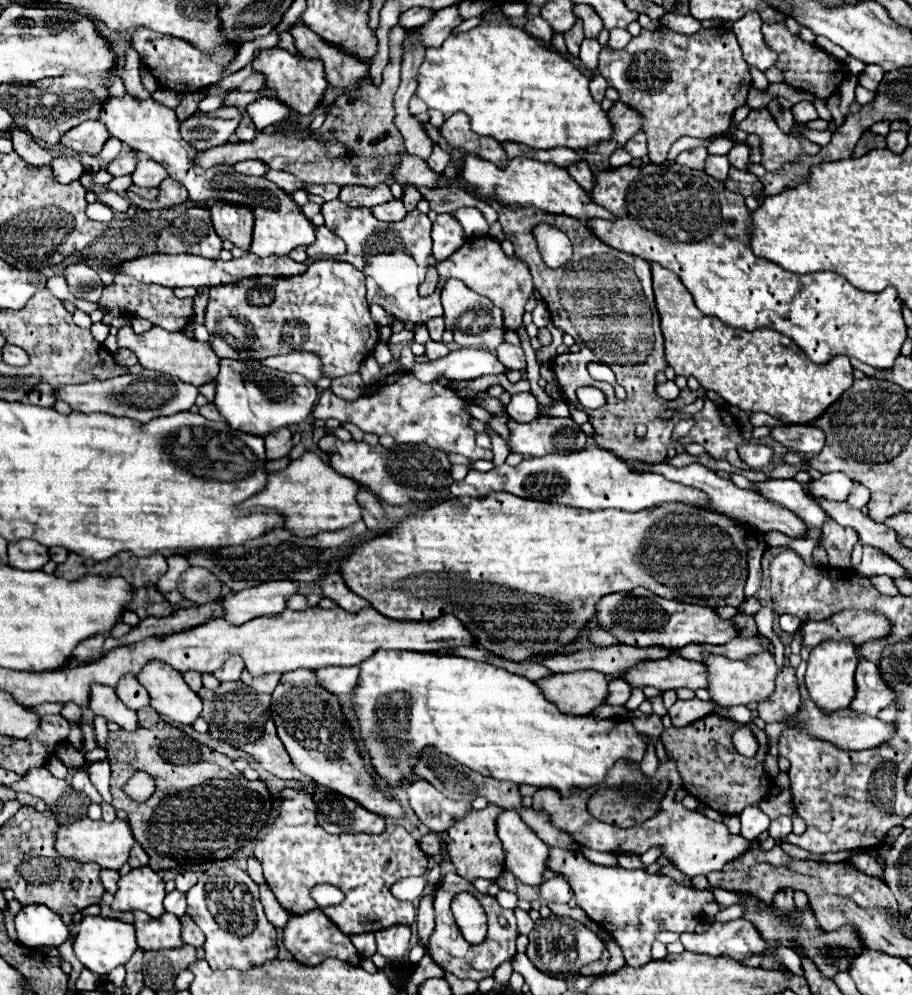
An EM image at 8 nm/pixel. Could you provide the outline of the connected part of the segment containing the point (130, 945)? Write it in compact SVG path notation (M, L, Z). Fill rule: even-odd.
M86 916L80 922L80 932L74 938L76 958L98 976L108 974L116 966L124 966L136 950L138 950L138 944L134 936L134 926L112 918L102 918L102 916Z

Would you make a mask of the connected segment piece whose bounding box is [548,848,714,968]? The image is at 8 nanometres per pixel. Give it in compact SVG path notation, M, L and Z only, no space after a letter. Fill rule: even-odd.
M550 848L548 870L568 880L578 906L616 940L626 964L634 968L648 964L652 940L660 930L686 932L686 926L694 930L702 918L702 906L714 900L712 892L678 884L670 876L624 870L620 866L600 866L580 852L566 848Z

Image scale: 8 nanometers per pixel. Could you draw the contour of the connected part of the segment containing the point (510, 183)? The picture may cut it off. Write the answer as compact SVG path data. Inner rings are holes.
M468 156L464 170L462 170L462 178L470 184L476 184L476 190L480 190L480 194L484 198L488 198L488 194L494 194L502 204L510 204L510 206L536 206L542 212L548 214L566 214L578 220L592 220L592 218L606 218L606 220L614 220L614 216L598 206L592 196L560 166L556 164L544 164L526 156L518 156L514 160L508 162L508 166L504 170L500 170L498 166L494 166L488 160L482 160L478 156Z

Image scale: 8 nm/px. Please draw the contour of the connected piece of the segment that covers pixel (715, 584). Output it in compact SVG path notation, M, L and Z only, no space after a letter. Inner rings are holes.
M494 492L492 496L484 496L482 500L476 498L452 498L446 502L436 504L436 508L416 512L412 516L406 516L404 520L398 522L398 526L390 532L384 532L384 536L376 536L372 540L366 540L340 564L340 574L344 578L344 584L358 596L370 602L380 614L394 618L394 620L434 620L442 614L454 614L478 640L480 644L494 652L496 656L502 656L506 660L514 662L524 662L524 660L542 660L546 656L558 654L564 646L568 646L576 634L584 630L584 626L594 618L596 602L612 592L620 590L632 590L636 586L644 586L646 590L654 592L660 598L668 600L680 600L688 604L704 604L710 608L718 606L734 606L740 608L744 602L744 584L748 576L748 564L746 564L746 528L738 526L732 518L726 516L716 516L710 510L700 510L700 508L690 508L684 504L662 504L656 508L648 508L642 512L624 512L624 510L580 510L580 508L570 508L562 504L552 504L552 502L540 502L540 500L526 500L512 496L508 492Z

